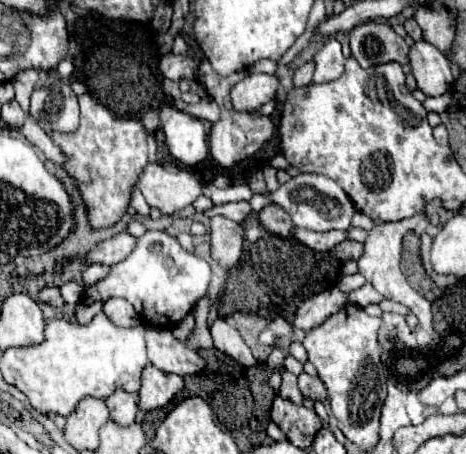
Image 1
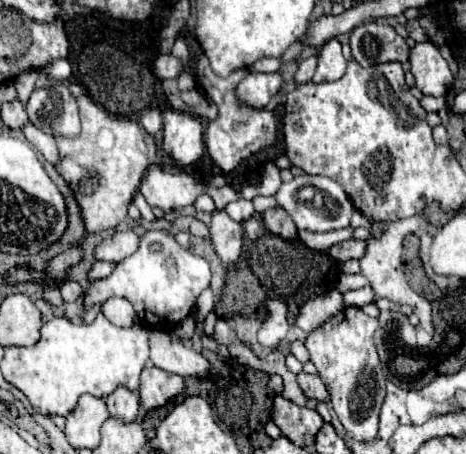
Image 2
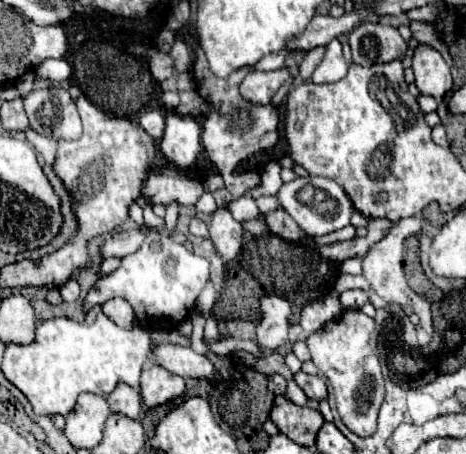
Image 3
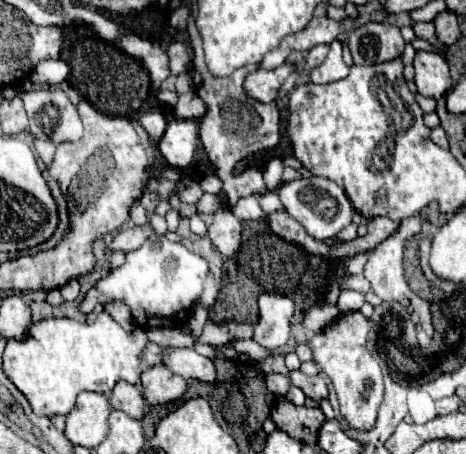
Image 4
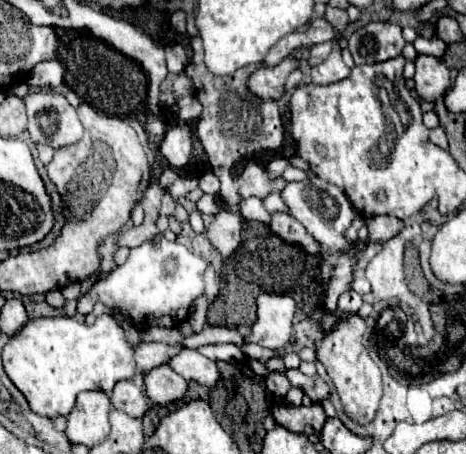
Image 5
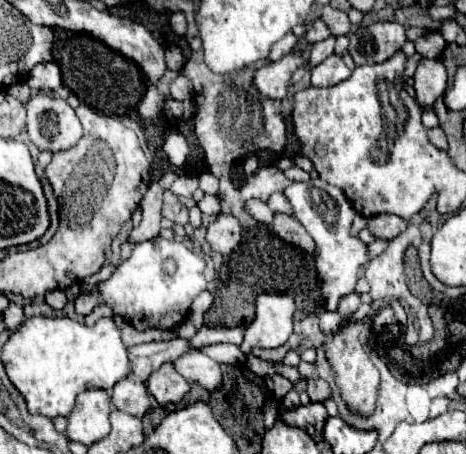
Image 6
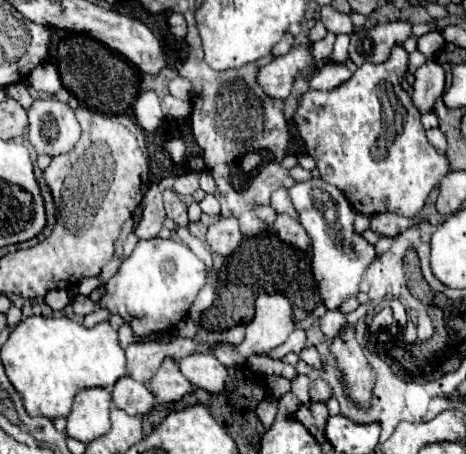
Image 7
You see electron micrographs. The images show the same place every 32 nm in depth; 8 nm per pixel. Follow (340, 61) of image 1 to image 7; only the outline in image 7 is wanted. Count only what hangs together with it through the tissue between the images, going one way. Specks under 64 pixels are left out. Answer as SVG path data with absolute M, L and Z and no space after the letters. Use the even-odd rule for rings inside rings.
M326 64L320 72L320 76L310 80L310 88L312 90L332 90L338 88L340 84L344 84L344 80L348 80L352 76L352 72L346 66L332 66Z

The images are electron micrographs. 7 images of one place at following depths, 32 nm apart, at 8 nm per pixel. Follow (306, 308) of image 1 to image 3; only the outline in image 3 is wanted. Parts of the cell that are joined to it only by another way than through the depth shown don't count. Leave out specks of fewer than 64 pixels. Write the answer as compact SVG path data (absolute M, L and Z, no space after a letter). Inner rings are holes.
M326 296L324 300L316 300L302 310L299 324L308 332L318 332L328 320L340 316L340 312L340 300Z

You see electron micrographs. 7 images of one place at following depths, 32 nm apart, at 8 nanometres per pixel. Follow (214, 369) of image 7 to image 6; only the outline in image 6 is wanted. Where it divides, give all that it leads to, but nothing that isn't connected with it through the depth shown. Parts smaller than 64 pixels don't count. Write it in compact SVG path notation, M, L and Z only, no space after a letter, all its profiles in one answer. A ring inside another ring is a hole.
M200 350L186 352L184 356L180 356L174 362L174 366L188 382L194 382L210 392L214 392L222 386L224 372L222 372L220 364L212 358L208 358L206 354L202 354Z

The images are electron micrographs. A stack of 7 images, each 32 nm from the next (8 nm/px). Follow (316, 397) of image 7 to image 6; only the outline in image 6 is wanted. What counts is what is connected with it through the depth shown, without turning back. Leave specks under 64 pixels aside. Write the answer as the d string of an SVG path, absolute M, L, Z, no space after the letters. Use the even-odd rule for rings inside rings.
M310 378L308 380L308 394L310 394L312 402L324 402L330 398L332 390L322 378Z

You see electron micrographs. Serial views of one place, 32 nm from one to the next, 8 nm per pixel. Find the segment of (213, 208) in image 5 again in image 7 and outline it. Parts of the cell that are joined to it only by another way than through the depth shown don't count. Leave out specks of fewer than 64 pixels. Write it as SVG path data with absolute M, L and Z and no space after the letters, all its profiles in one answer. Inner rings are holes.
M208 194L208 196L200 202L200 206L202 206L202 212L204 212L204 214L210 214L210 216L218 216L218 214L220 214L220 204L218 204L218 200L216 200L212 194Z

